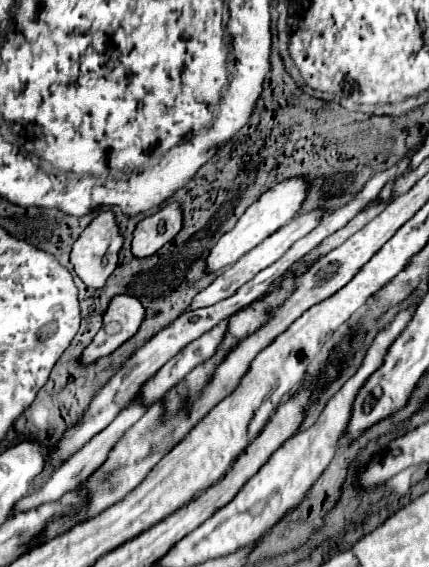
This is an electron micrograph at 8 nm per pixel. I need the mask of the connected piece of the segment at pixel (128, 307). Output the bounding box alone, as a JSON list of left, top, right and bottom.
[78,295,144,365]

